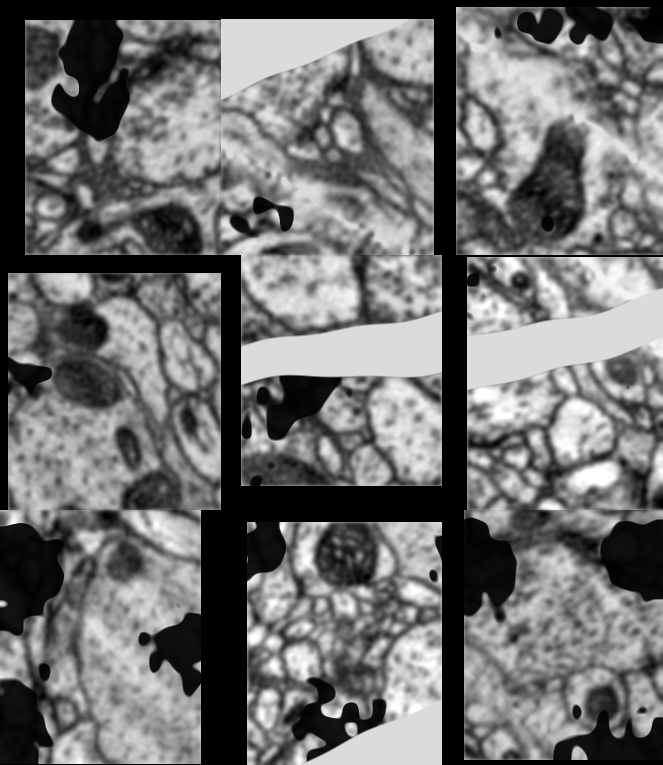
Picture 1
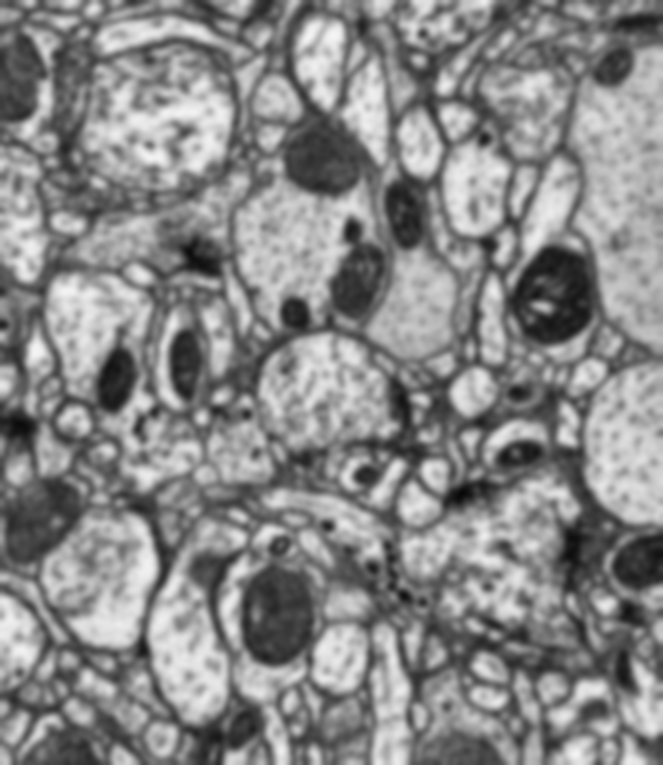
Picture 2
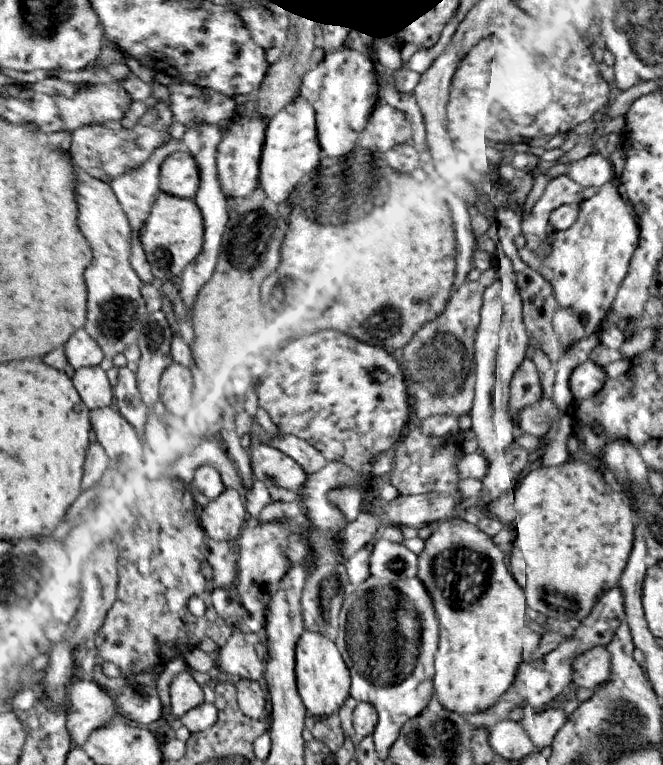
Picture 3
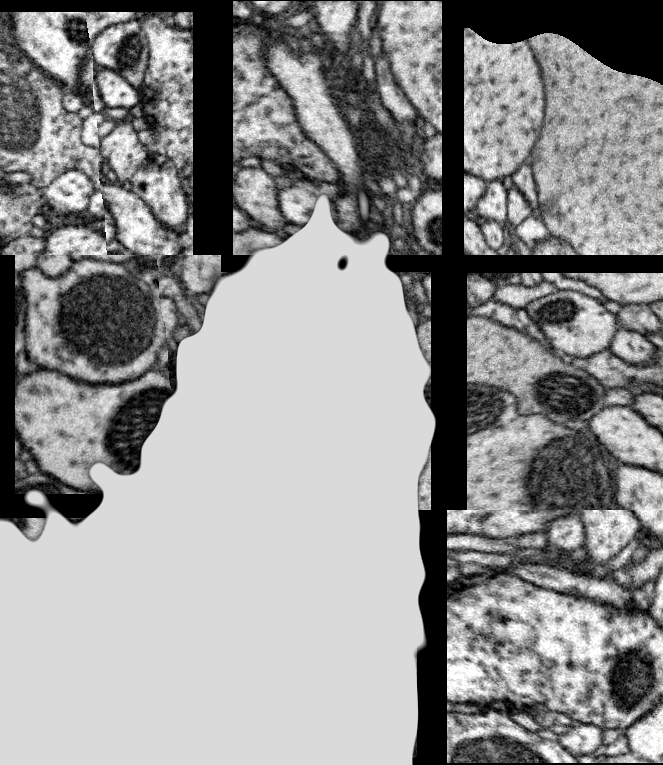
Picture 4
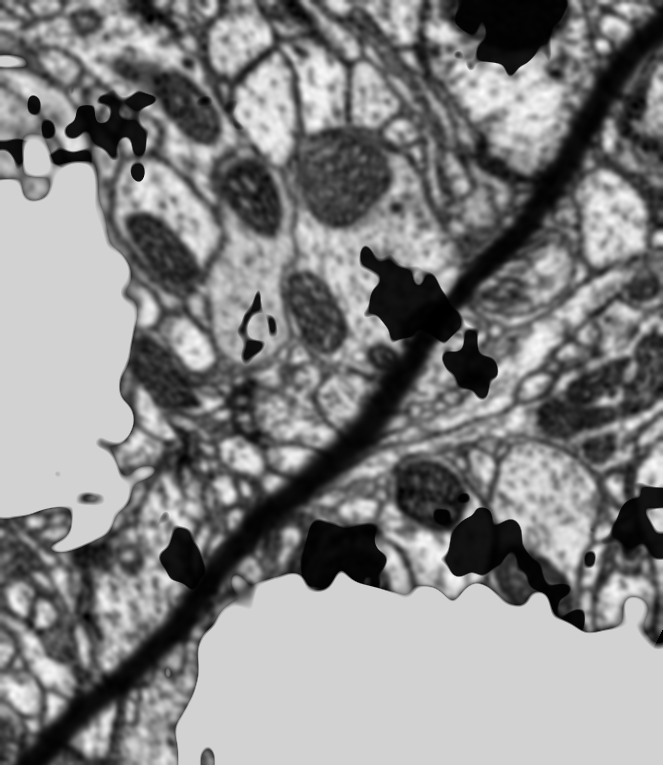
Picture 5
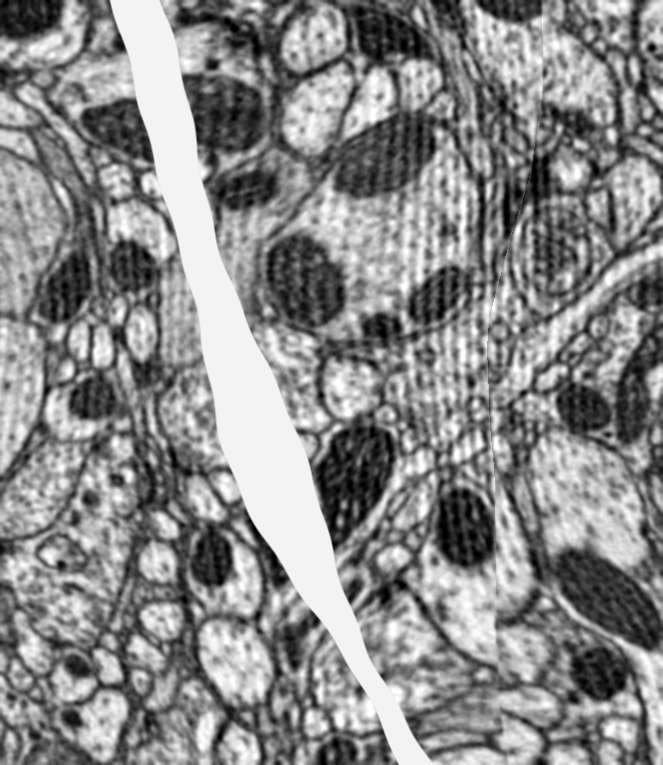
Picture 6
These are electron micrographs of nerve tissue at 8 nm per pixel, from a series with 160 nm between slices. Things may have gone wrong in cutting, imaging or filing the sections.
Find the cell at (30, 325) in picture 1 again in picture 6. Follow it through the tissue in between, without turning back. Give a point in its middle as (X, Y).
(420, 81)

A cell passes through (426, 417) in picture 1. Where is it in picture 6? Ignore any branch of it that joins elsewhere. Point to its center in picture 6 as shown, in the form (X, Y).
(478, 576)

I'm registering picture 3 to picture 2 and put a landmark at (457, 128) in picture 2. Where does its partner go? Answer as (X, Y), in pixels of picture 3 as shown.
(198, 177)

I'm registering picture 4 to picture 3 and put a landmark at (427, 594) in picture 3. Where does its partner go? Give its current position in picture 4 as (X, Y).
(135, 387)

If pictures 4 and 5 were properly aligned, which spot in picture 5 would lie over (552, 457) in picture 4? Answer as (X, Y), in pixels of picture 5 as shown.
(332, 206)

